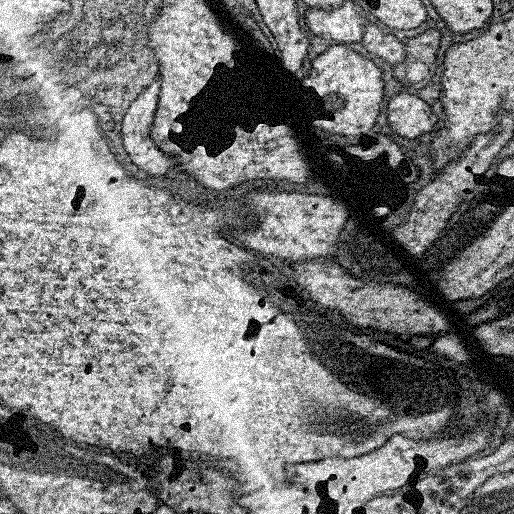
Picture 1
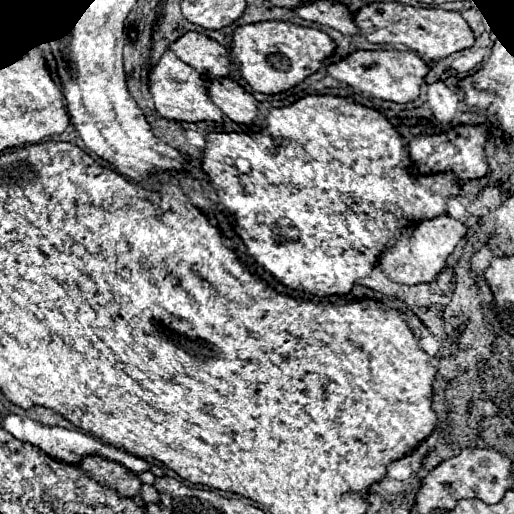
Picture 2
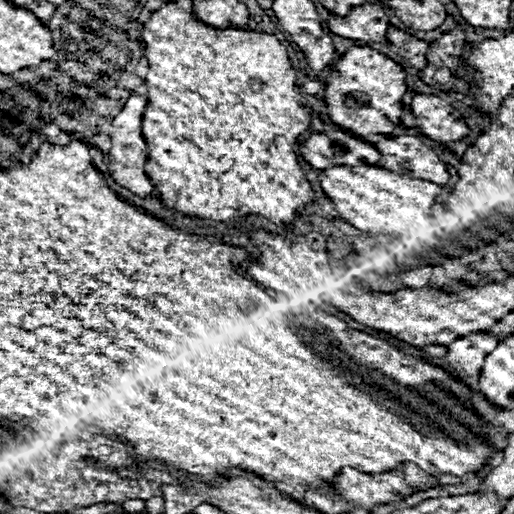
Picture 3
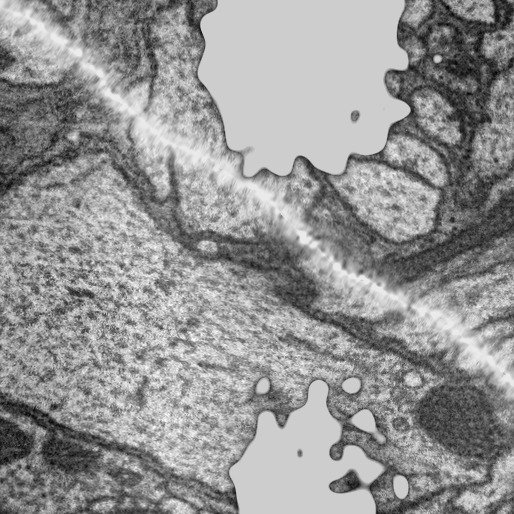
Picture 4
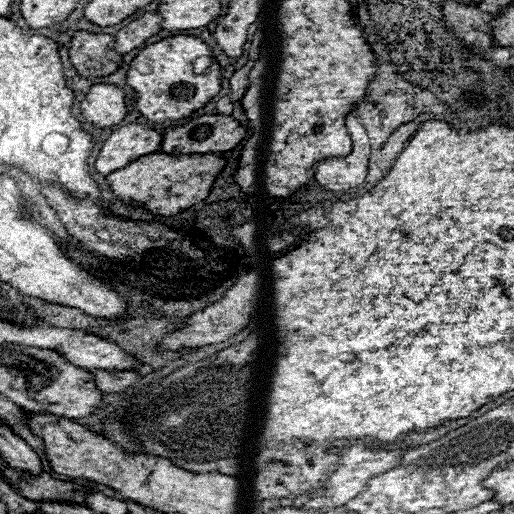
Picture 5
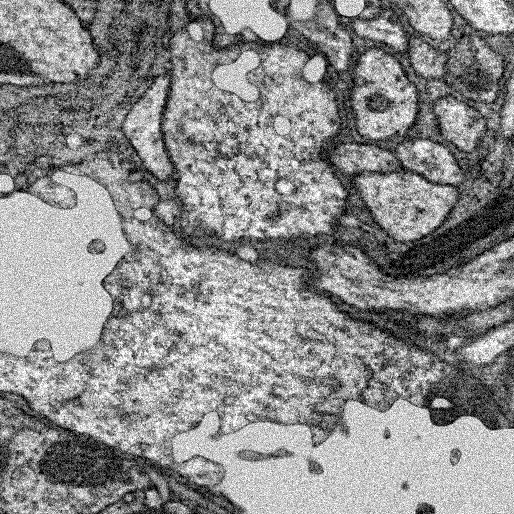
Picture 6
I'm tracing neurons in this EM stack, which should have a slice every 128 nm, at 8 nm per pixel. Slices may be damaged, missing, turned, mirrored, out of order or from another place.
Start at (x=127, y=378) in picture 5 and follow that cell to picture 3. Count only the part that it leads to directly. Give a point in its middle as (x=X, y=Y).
(x=469, y=354)

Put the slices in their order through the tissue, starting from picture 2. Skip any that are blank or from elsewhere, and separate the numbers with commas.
2, 6, 4, 3, 1, 5

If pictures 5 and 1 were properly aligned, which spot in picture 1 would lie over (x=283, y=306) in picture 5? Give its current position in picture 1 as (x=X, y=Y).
(x=209, y=289)

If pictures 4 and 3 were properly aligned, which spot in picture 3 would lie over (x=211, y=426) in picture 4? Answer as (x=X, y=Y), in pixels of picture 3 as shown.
(x=216, y=418)

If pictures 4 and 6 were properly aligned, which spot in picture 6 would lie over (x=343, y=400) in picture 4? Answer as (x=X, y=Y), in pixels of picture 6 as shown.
(x=330, y=394)

